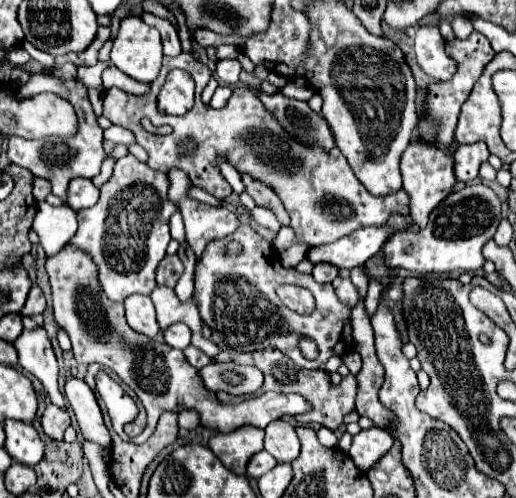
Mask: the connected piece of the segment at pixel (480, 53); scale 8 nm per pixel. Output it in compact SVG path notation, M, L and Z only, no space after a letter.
M473 32L465 40L447 42L445 52L457 62L457 74L453 74L453 78L449 82L435 82L435 84L427 86L423 116L417 120L417 136L419 136L419 140L425 142L425 144L441 146L441 148L449 148L453 144L453 132L455 132L455 126L457 126L459 108L467 100L467 96L469 96L473 84L477 82L477 78L481 76L483 68L495 56L489 40L483 34L479 34L479 32Z

